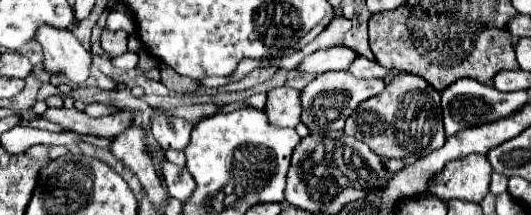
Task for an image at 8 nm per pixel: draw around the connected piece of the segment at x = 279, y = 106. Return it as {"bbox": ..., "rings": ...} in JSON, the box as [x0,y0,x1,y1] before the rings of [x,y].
{"bbox":[266,88,302,128],"rings":[[[274,88],[268,92],[266,110],[272,124],[296,128],[302,114],[302,90],[296,88]]]}

